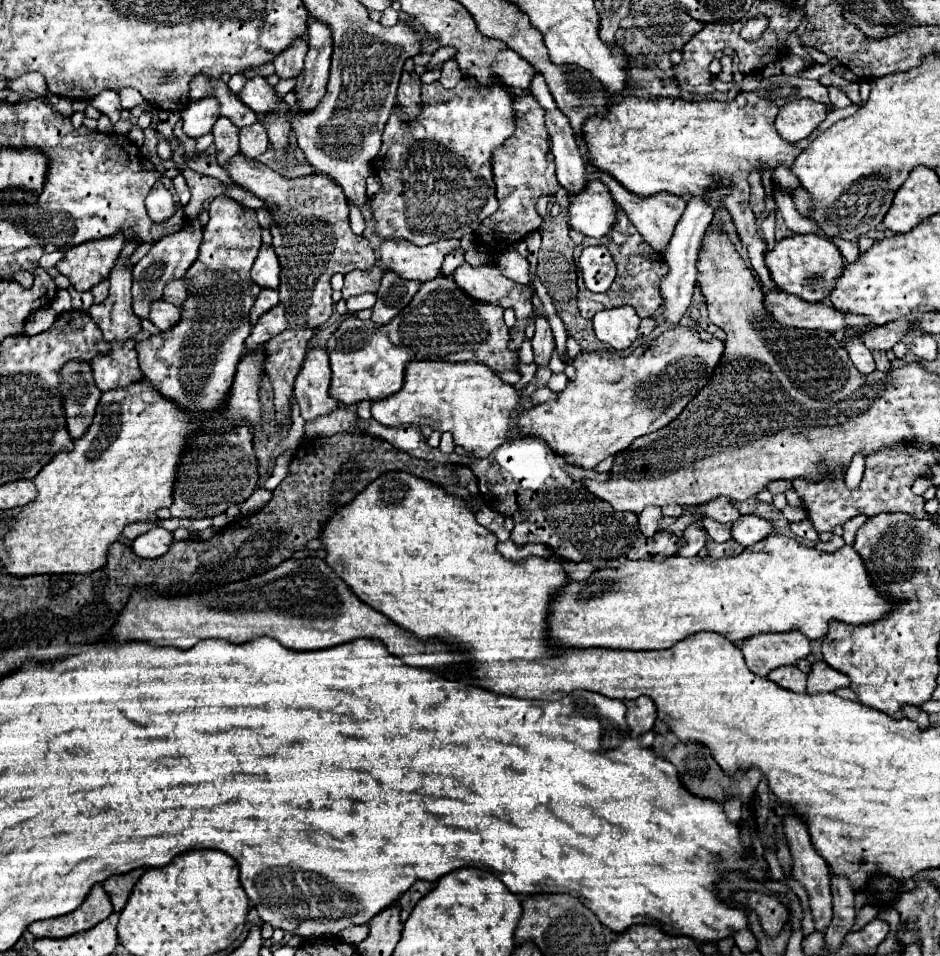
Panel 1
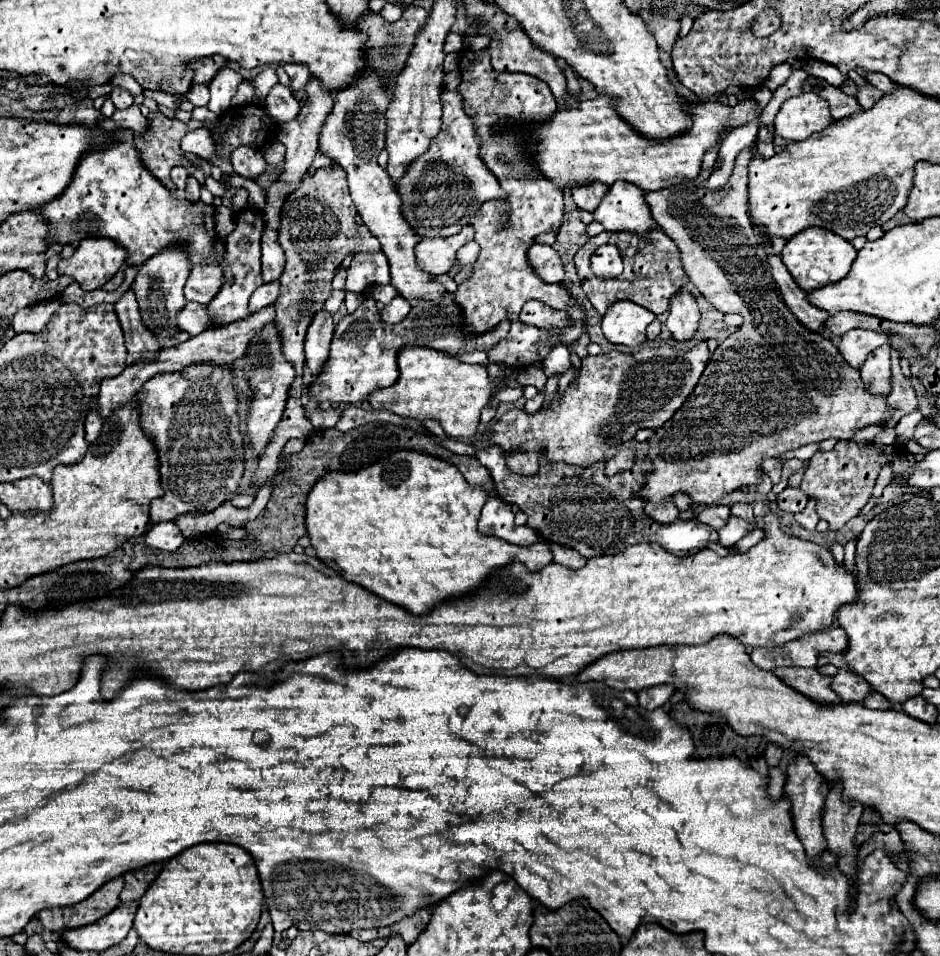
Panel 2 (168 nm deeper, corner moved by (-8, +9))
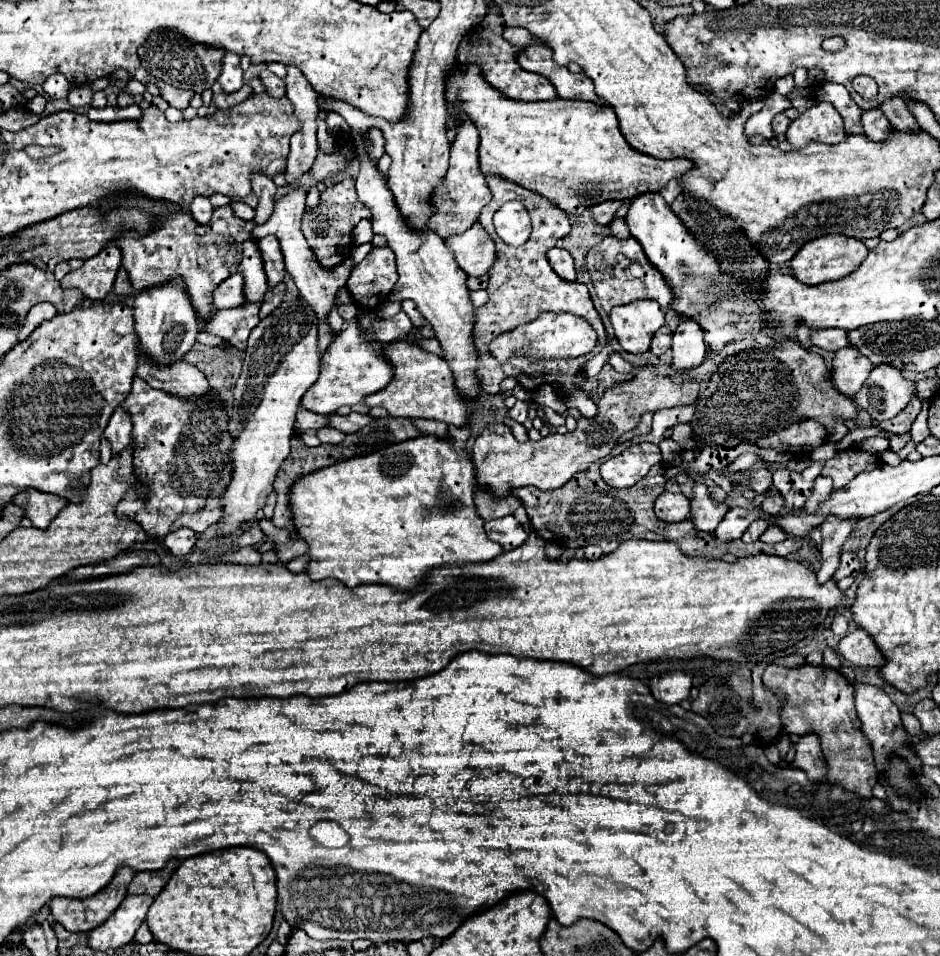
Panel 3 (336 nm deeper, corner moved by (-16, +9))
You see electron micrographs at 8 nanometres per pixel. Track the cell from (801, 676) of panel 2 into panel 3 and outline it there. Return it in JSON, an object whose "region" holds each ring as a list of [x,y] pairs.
{"region":[[[768,665],[764,671],[764,685],[784,697],[784,707],[780,711],[782,725],[788,733],[806,735],[814,733],[820,737],[822,753],[828,761],[830,773],[836,773],[836,785],[840,785],[846,793],[872,797],[872,787],[876,785],[878,771],[872,757],[872,745],[864,739],[860,731],[860,719],[854,709],[854,691],[852,683],[844,679],[844,675],[830,667],[782,667]]]}

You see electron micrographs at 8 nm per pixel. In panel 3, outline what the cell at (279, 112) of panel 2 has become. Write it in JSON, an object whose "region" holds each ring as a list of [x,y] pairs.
{"region":[[[264,69],[264,71],[260,73],[260,79],[262,79],[262,83],[266,85],[266,93],[268,93],[270,97],[276,97],[276,99],[286,97],[286,85],[284,85],[284,81],[278,79],[274,73],[270,73],[268,69]]]}

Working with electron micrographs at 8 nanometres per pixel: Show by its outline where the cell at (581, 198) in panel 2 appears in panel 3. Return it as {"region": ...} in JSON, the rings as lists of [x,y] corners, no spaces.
{"region":[[[604,201],[604,203],[598,203],[594,207],[588,207],[592,217],[600,223],[600,225],[608,225],[612,219],[614,219],[614,213],[616,209],[622,205],[624,201]]]}

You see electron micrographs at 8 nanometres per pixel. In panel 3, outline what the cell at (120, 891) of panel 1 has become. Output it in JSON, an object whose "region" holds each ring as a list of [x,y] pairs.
{"region":[[[170,867],[160,869],[160,871],[138,871],[134,875],[132,885],[128,887],[128,895],[150,895],[150,897],[156,897],[162,891],[162,887],[168,883],[170,875],[172,875]]]}

